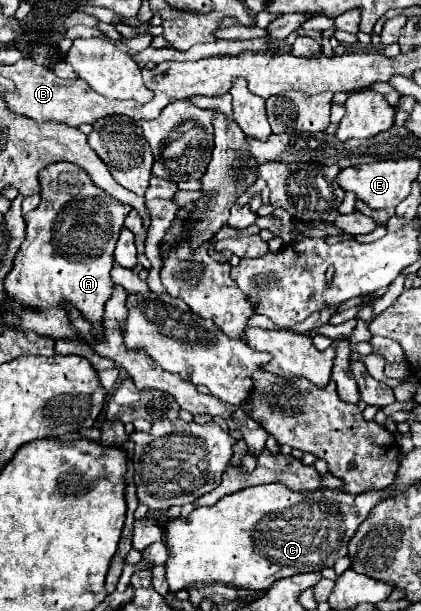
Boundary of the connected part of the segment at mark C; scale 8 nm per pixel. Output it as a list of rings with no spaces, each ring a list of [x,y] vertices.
[[[270,483],[236,491],[222,497],[216,505],[210,507],[196,507],[190,517],[168,519],[164,523],[166,549],[170,553],[166,561],[168,591],[178,593],[182,589],[206,585],[228,585],[234,589],[270,589],[270,585],[278,579],[332,567],[338,557],[344,557],[348,553],[346,545],[356,533],[358,525],[378,503],[388,499],[390,493],[392,491],[374,489],[368,493],[350,495],[324,487],[318,491],[294,493],[286,485]]]

